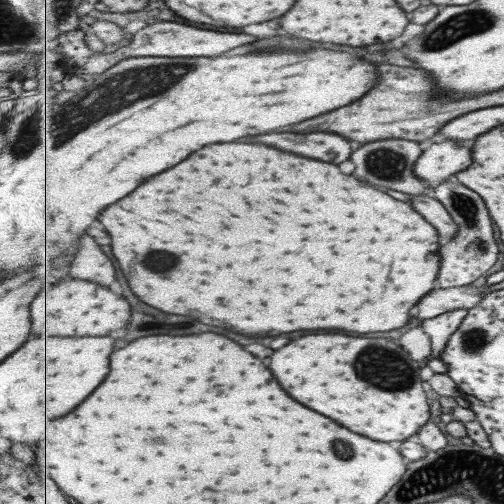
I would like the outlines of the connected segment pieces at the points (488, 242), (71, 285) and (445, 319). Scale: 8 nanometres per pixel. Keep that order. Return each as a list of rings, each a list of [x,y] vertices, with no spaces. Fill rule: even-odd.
[[[455,178],[447,179],[447,182],[437,185],[434,188],[434,197],[445,205],[461,228],[455,240],[447,242],[447,246],[443,246],[441,250],[443,268],[439,272],[439,286],[453,288],[473,284],[475,280],[485,276],[499,260],[499,245],[497,239],[495,240],[495,228],[489,208],[485,206],[485,200],[477,192],[457,182]]]
[[[61,278],[51,292],[43,288],[29,304],[29,337],[41,336],[109,336],[129,326],[131,304],[101,284],[79,278]]]
[[[460,309],[421,322],[425,332],[431,336],[432,358],[441,358],[441,354],[445,352],[453,332],[459,330],[467,315],[469,315],[469,310]]]

